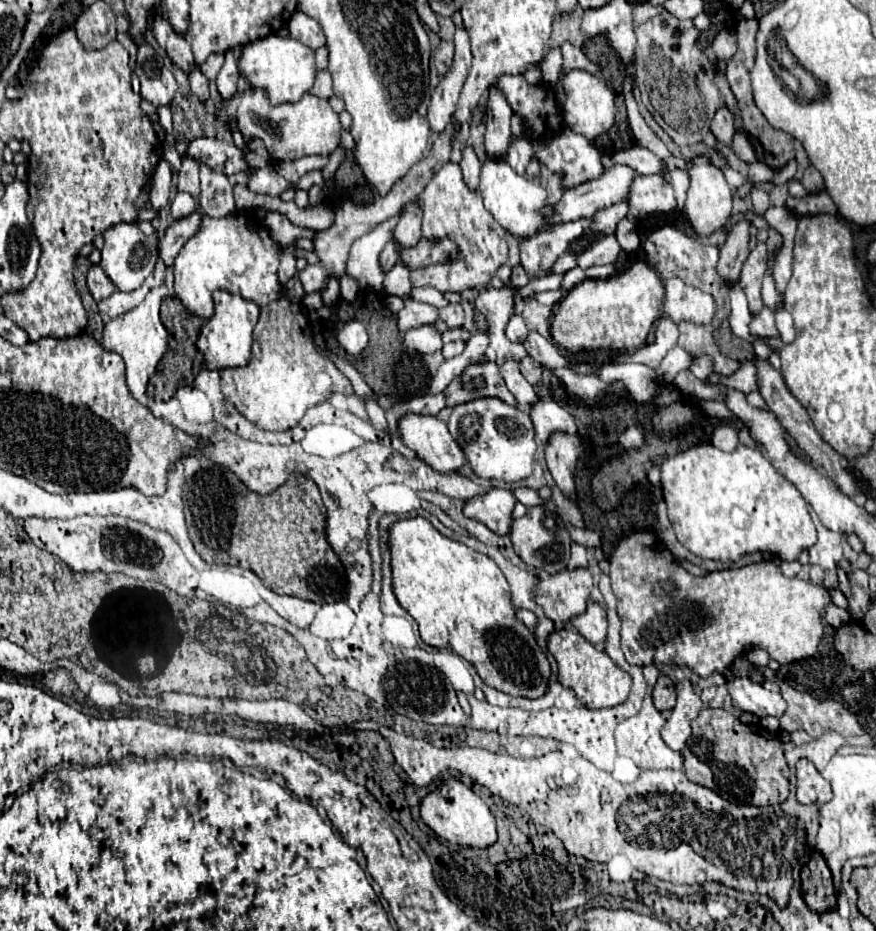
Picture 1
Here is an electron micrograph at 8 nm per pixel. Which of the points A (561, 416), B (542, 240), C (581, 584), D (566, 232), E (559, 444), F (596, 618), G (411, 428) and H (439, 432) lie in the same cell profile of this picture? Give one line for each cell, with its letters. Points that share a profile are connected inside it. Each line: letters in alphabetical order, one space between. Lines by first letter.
A
B D
C
E
F
G H

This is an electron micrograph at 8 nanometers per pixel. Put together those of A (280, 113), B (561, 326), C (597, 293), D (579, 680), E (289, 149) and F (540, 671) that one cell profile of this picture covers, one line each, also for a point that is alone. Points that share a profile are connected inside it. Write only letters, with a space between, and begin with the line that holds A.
A E
B C
D
F

